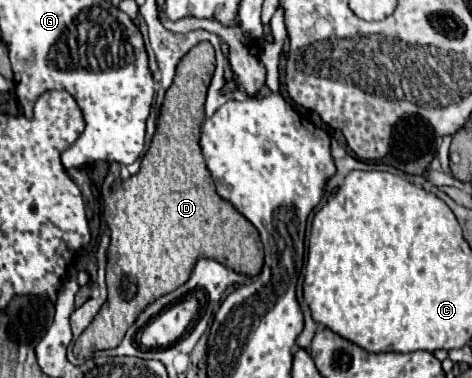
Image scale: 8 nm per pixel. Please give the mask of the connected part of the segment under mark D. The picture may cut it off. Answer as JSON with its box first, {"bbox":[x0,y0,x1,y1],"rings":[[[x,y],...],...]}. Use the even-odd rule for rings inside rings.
{"bbox":[73,43,264,359],"rings":[[[198,43],[180,59],[140,171],[128,181],[115,179],[103,197],[103,217],[110,227],[108,299],[92,325],[74,342],[73,352],[80,358],[89,359],[97,350],[118,347],[128,327],[152,301],[188,281],[200,257],[220,261],[248,277],[256,277],[262,271],[264,251],[260,235],[232,203],[216,193],[198,143],[206,91],[214,69],[216,57],[210,43]]]}

